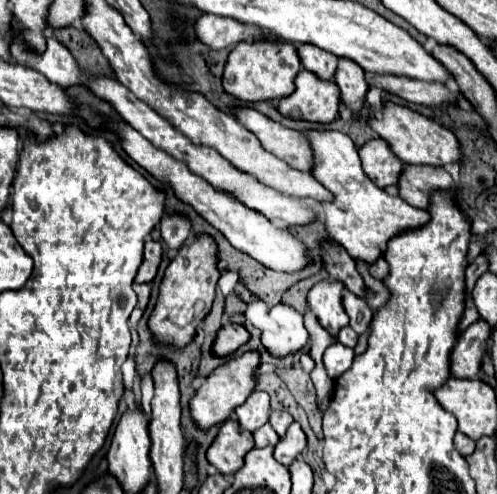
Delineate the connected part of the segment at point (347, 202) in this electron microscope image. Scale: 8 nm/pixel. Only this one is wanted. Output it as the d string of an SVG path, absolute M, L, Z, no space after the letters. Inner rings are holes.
M309 131L305 137L309 139L315 153L315 179L323 183L331 193L335 193L335 199L331 203L321 205L327 231L339 245L345 247L345 251L355 261L365 261L371 265L379 257L383 257L383 253L387 251L387 241L395 233L427 225L427 211L411 207L401 197L387 195L363 173L357 149L347 135L339 131Z

